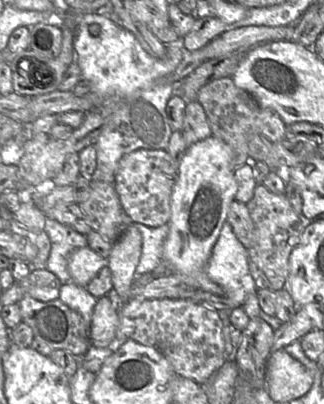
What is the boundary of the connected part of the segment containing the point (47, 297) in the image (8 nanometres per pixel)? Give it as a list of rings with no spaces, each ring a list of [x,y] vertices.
[[[46,269],[31,270],[30,274],[18,282],[24,296],[29,296],[41,302],[59,299],[60,281]]]

